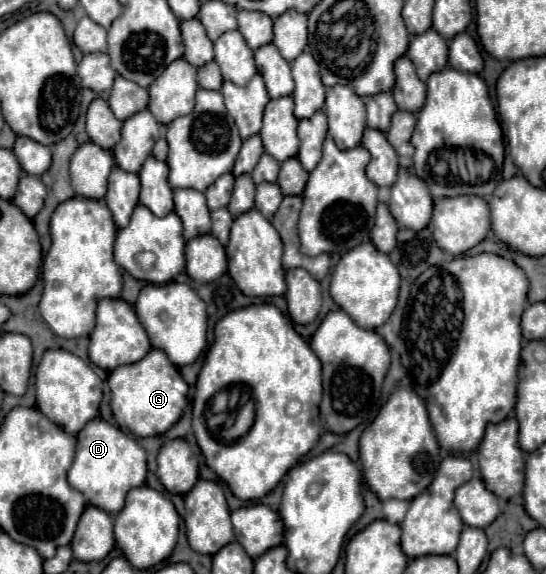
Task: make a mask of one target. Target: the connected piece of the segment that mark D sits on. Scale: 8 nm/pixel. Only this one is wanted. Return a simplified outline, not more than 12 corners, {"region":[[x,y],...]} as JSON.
{"region":[[96,417],[76,435],[68,481],[122,509],[146,481],[146,451]]}

